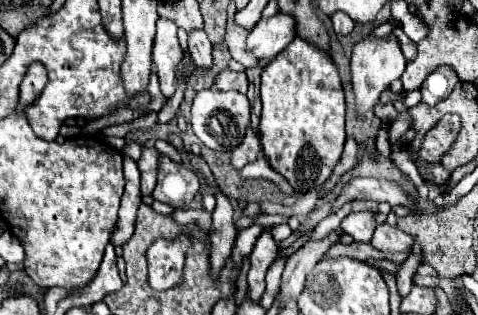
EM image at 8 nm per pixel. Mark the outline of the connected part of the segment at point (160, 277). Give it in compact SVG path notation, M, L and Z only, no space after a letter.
M187 236L175 240L157 240L149 252L149 284L153 290L167 290L181 282L185 252L191 246Z

